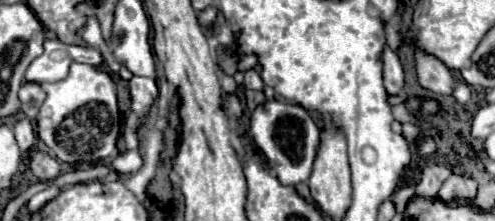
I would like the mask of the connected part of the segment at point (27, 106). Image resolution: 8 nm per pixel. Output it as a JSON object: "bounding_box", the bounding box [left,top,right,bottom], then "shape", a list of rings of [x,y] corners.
{"bounding_box":[19,82,45,120],"shape":[[[25,82],[19,90],[19,100],[21,100],[21,112],[33,120],[45,102],[45,92],[37,82]]]}

